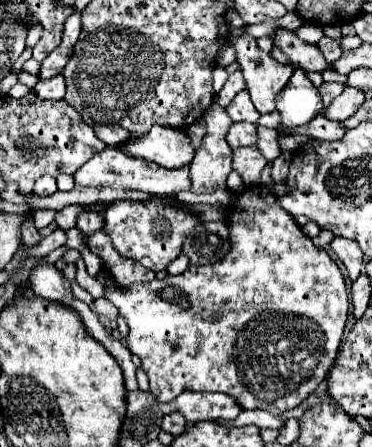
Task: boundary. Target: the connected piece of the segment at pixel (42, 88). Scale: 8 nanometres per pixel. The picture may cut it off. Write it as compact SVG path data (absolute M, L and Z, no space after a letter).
M53 76L51 80L39 80L35 86L35 94L41 98L51 98L51 100L61 100L65 98L65 80L63 76Z

